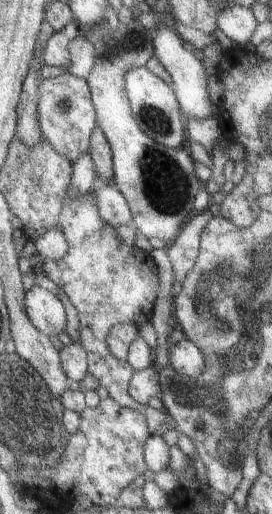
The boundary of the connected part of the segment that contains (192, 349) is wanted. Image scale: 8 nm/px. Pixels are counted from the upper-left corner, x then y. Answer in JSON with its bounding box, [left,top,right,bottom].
[169,336,206,379]

